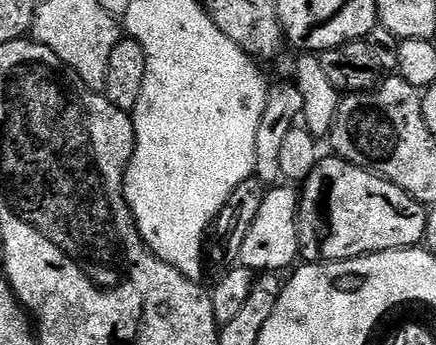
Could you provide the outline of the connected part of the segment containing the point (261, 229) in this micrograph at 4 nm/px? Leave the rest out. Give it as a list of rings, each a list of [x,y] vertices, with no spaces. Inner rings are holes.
[[[275,185],[266,192],[253,225],[249,225],[249,233],[245,233],[245,241],[241,241],[241,249],[237,256],[242,266],[256,273],[283,273],[299,254],[299,200],[300,192],[291,185]]]

